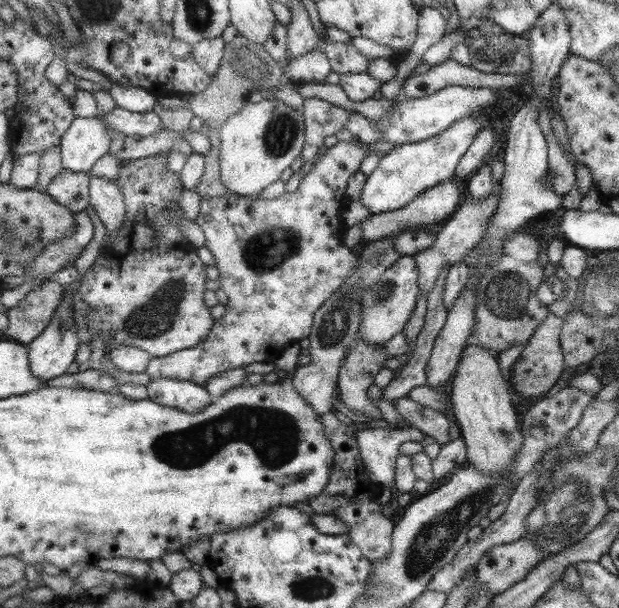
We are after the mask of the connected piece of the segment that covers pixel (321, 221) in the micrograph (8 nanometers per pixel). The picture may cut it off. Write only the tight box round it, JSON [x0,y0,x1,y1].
[145,141,375,386]

